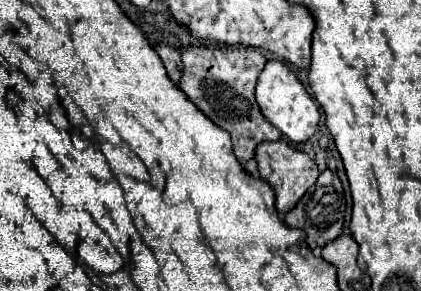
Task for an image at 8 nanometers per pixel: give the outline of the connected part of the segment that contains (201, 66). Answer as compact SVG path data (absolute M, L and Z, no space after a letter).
M204 44L188 46L182 52L182 80L180 88L186 96L220 128L228 130L232 136L232 146L236 158L244 164L254 156L254 150L260 142L280 140L282 132L276 130L260 112L260 106L254 98L256 80L266 64L266 56L258 48L210 48Z

